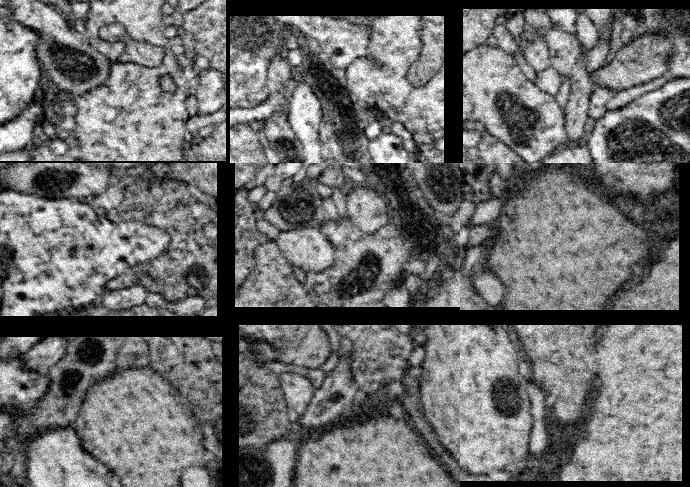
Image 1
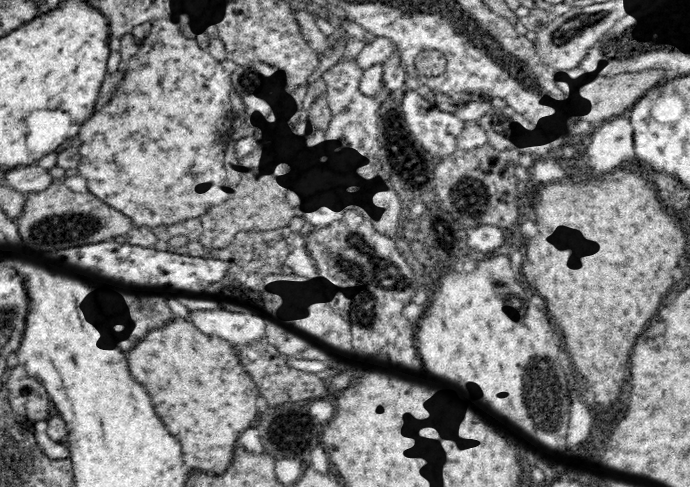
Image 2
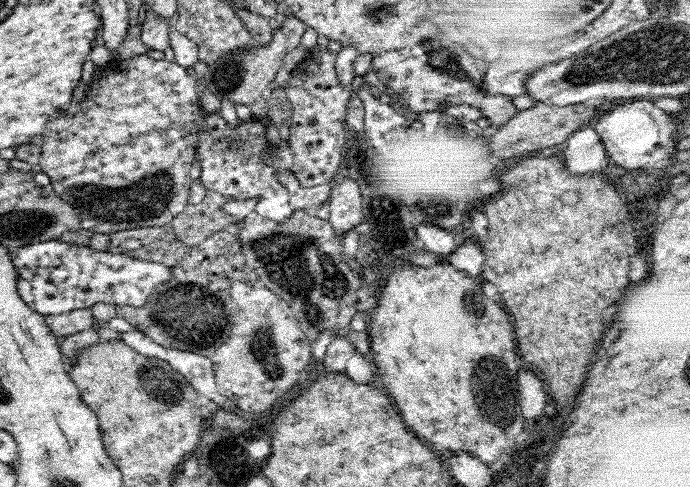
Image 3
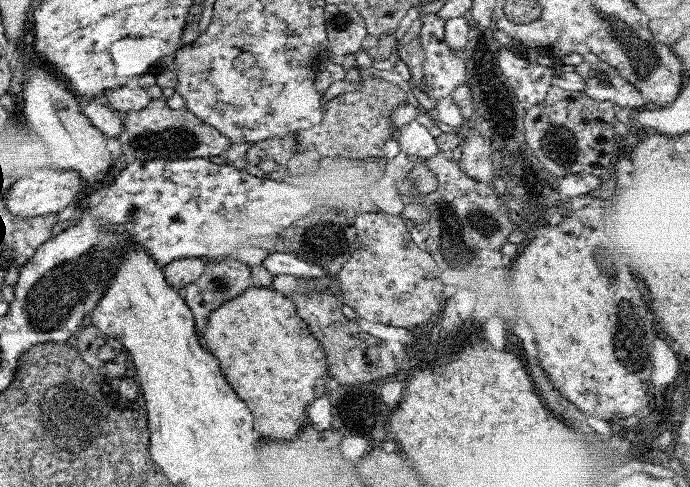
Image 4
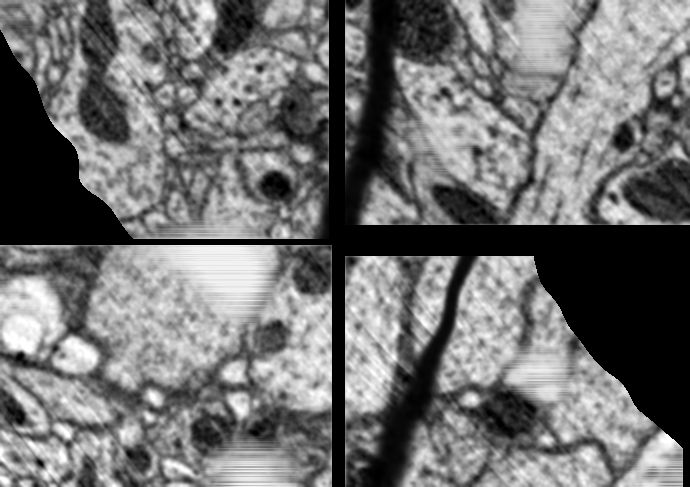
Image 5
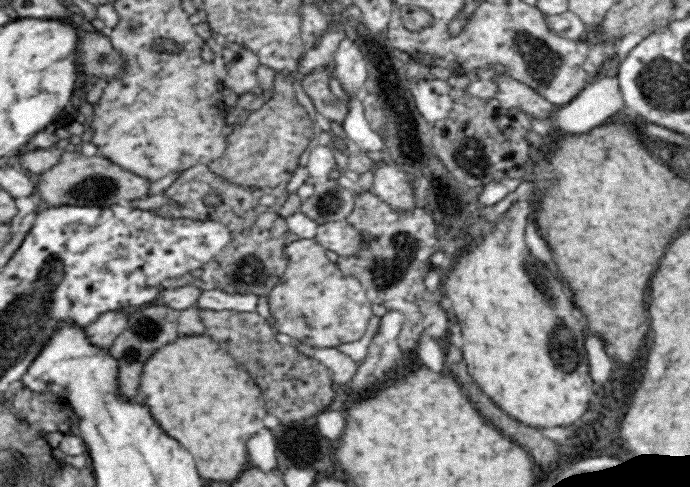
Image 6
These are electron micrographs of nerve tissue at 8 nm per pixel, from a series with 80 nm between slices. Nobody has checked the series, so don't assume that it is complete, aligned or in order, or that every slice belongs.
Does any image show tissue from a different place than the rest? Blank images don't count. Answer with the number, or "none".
none

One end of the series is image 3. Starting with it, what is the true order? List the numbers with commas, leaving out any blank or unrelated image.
3, 5, 2, 4, 6, 1

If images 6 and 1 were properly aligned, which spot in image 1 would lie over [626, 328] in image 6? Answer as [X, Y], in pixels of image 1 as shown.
[566, 372]

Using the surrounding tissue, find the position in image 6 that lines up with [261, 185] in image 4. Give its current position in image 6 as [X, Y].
[175, 225]

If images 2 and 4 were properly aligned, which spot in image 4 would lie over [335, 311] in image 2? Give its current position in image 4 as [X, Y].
[419, 248]

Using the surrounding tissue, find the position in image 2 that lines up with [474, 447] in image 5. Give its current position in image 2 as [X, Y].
[274, 383]

